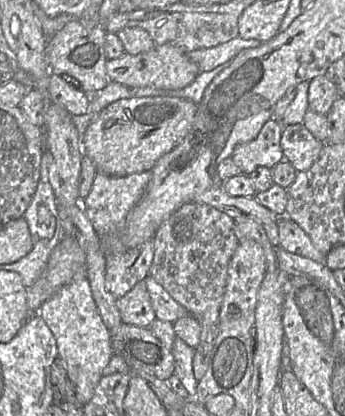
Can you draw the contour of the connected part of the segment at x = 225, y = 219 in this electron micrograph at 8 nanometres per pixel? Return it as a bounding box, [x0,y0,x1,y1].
[149,202,240,381]

